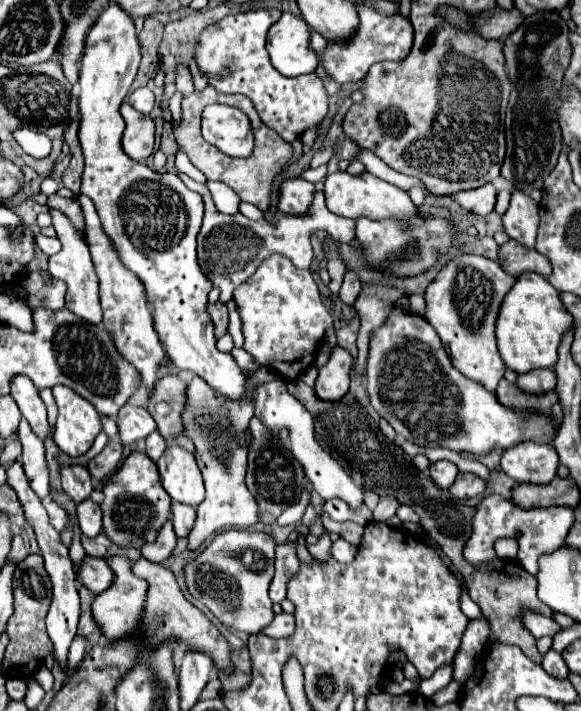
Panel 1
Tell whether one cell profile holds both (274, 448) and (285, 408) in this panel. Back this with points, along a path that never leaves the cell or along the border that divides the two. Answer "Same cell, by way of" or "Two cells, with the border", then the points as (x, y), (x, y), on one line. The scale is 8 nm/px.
Two cells, with the border (254, 417), (257, 417), (263, 424), (265, 424), (267, 428), (274, 429), (277, 431)

